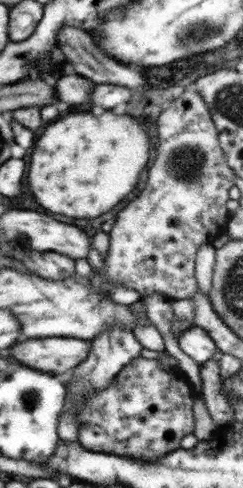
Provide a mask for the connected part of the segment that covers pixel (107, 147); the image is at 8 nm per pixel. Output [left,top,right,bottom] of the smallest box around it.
[27,111,151,219]

